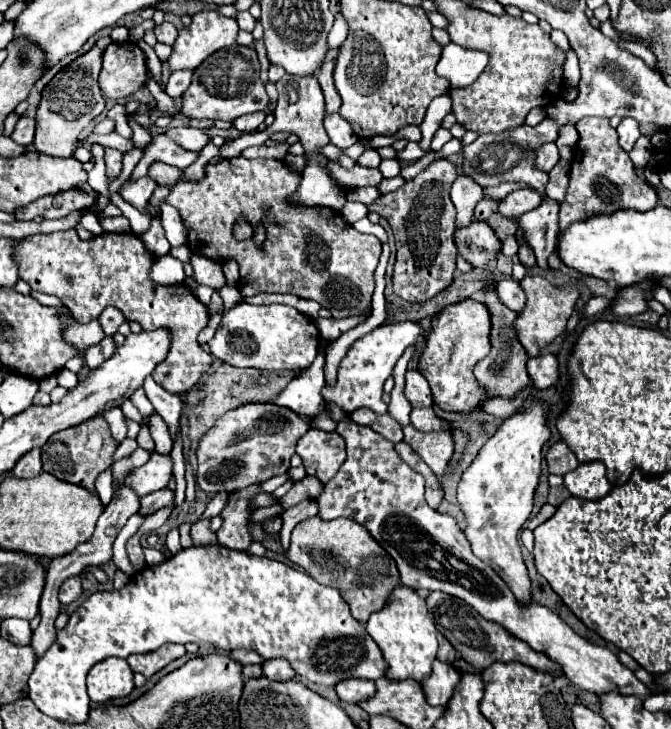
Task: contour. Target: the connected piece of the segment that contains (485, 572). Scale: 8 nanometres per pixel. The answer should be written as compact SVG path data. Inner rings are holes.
M352 419L340 421L336 425L336 433L346 441L348 459L316 497L320 519L332 521L348 517L364 525L396 561L400 581L404 585L412 589L442 591L466 601L484 619L502 625L512 637L528 643L536 653L544 653L548 659L556 661L572 685L596 695L612 691L614 687L624 695L636 695L640 699L650 695L650 689L618 661L612 649L592 645L578 637L544 605L534 601L520 605L502 577L472 553L456 519L434 511L426 503L424 477L400 459L392 441L386 441L370 427L352 423Z

